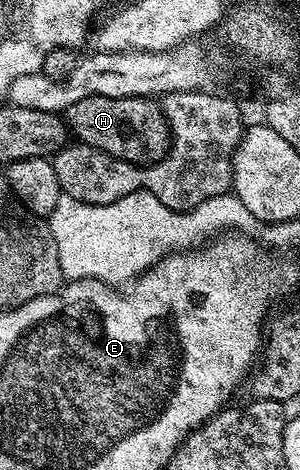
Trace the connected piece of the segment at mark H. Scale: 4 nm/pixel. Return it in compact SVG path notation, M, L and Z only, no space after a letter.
M145 96L81 98L65 111L65 123L76 141L93 146L118 160L140 166L160 161L171 149L171 128L162 107Z

